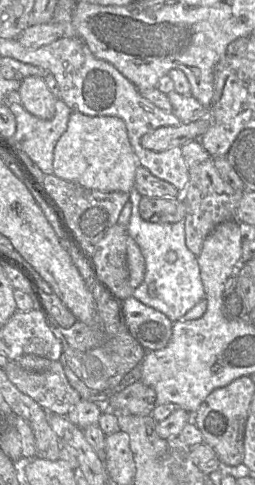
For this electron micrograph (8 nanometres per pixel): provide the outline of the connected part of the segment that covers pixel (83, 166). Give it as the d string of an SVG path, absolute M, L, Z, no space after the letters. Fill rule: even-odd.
M72 111L67 128L53 151L53 174L55 176L102 192L129 193L135 187L138 165L124 121L112 116L88 116Z

